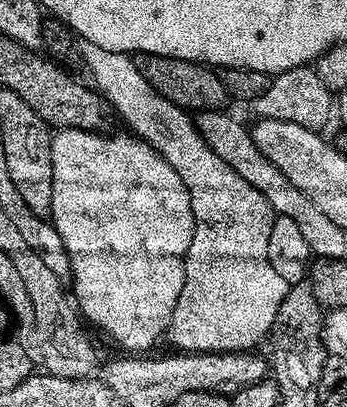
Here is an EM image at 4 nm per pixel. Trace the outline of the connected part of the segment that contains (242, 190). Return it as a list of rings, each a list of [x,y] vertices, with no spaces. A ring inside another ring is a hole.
[[[77,37],[76,54],[84,61],[86,69],[92,73],[91,81],[95,89],[108,99],[109,106],[125,122],[133,135],[148,142],[168,161],[170,168],[182,176],[182,184],[186,184],[186,192],[190,192],[190,208],[194,212],[194,240],[190,240],[190,248],[184,257],[184,283],[178,296],[178,304],[174,304],[174,316],[168,326],[167,341],[172,341],[180,352],[227,352],[229,350],[251,351],[260,341],[267,339],[272,332],[274,316],[278,316],[278,304],[286,296],[289,282],[282,280],[278,272],[270,264],[270,256],[266,256],[266,244],[270,244],[270,228],[272,227],[272,206],[254,188],[254,184],[246,184],[226,160],[222,160],[206,144],[195,124],[193,115],[166,100],[138,72],[135,61],[127,54],[106,52],[106,48],[98,48],[98,44],[90,44],[90,40]]]

